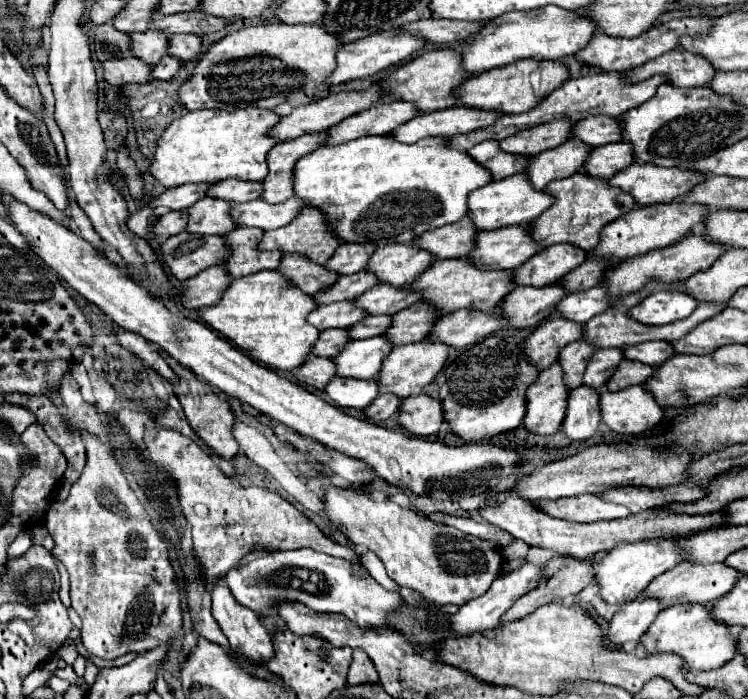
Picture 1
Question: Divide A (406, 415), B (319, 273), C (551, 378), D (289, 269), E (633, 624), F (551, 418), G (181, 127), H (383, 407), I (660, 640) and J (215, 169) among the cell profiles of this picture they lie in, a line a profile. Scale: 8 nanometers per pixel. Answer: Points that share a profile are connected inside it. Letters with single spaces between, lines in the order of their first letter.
A
B D
C F
E
G J
H
I

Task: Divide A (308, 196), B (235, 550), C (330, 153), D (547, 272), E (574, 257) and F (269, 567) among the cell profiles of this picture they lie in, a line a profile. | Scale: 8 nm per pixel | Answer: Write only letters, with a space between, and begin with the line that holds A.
A C
B
D E
F

